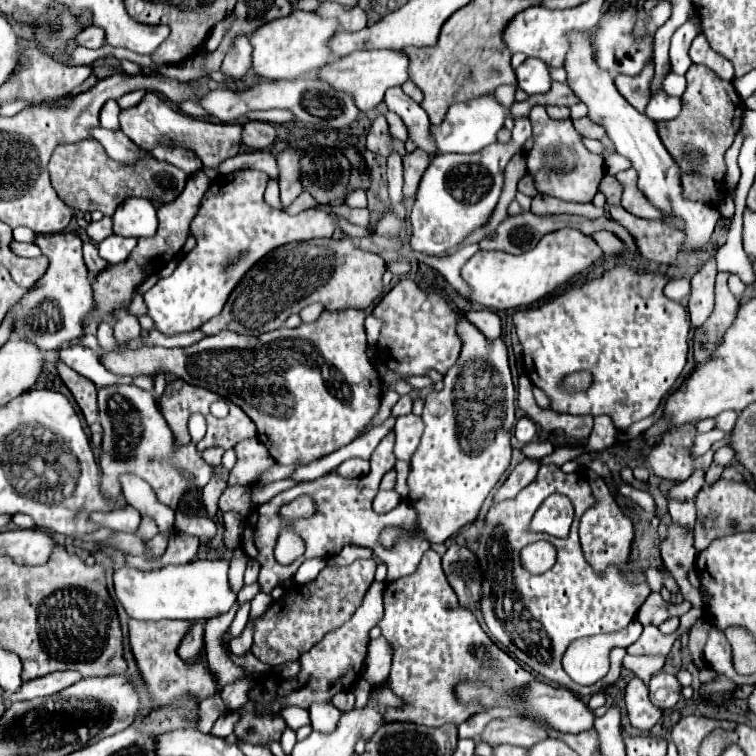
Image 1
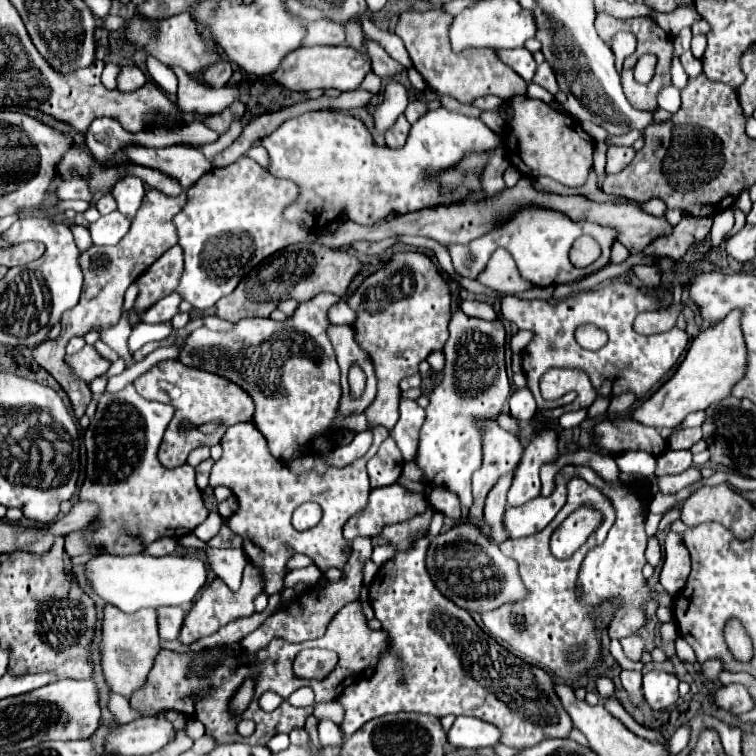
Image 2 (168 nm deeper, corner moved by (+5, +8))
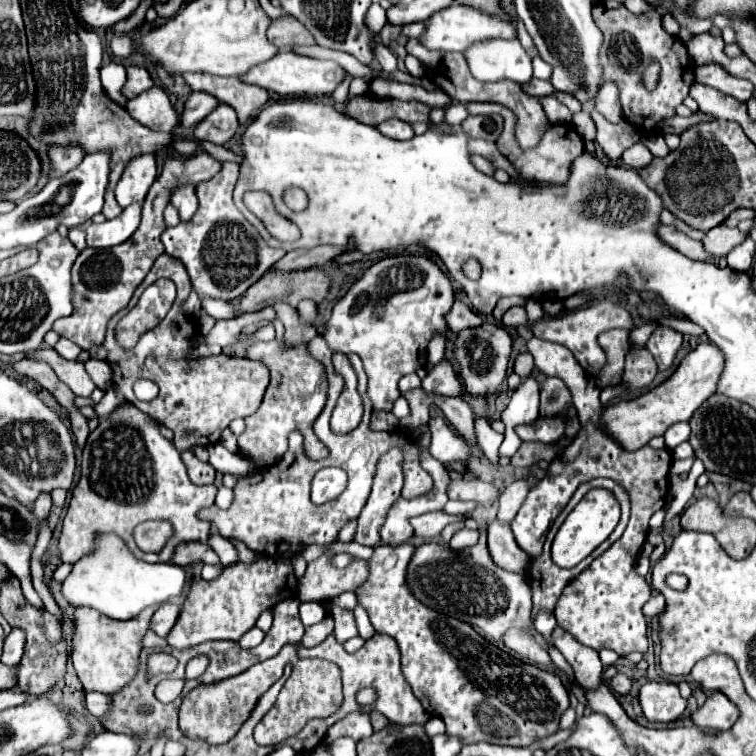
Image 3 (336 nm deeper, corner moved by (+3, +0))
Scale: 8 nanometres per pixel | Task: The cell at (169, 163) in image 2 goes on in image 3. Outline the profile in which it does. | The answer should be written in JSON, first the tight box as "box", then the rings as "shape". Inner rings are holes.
{"box":[171,183,197,221],"shape":[[[185,183],[185,185],[175,187],[173,197],[171,197],[171,203],[173,203],[173,207],[177,207],[177,211],[179,211],[179,215],[181,215],[181,221],[191,219],[191,217],[195,215],[195,211],[197,211],[195,185]]]}

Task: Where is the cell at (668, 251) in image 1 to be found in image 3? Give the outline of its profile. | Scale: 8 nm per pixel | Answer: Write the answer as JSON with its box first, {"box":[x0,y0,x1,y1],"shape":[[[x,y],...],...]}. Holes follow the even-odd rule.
{"box":[703,225,747,259],"shape":[[[719,225],[711,231],[707,231],[703,245],[715,259],[719,259],[719,257],[727,257],[727,253],[742,244],[746,237],[747,235],[739,229],[729,229],[725,225]]]}

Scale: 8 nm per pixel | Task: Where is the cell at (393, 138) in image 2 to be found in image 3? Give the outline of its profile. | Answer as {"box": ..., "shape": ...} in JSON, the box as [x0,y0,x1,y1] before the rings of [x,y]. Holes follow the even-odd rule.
{"box":[377,119,415,139],"shape":[[[387,119],[387,121],[379,123],[377,129],[383,135],[391,137],[391,139],[411,139],[415,135],[413,129],[411,129],[411,125],[405,123],[405,121],[399,121],[399,119]]]}

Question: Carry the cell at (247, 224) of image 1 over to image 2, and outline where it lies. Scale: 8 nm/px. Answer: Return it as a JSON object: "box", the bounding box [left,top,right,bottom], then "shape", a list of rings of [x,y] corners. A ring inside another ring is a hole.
{"box":[173,157,309,311],"shape":[[[249,157],[205,173],[187,191],[187,205],[173,219],[179,245],[185,251],[185,265],[175,293],[197,311],[211,309],[251,271],[251,261],[257,267],[271,253],[305,241],[309,231],[283,217],[283,209],[295,195],[297,189],[291,181],[275,179]],[[267,199],[277,199],[277,205]]]}

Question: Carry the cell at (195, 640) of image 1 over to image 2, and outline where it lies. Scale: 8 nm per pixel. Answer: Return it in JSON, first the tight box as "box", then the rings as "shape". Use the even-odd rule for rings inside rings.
{"box":[159,607,185,641],"shape":[[[159,607],[159,635],[165,641],[173,641],[179,637],[179,631],[185,621],[185,609],[181,607]]]}

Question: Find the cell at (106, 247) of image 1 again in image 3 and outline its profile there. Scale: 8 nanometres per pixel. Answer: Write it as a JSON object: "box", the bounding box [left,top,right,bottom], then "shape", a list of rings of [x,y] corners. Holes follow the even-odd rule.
{"box":[85,205,141,249],"shape":[[[129,205],[123,209],[119,217],[111,221],[105,221],[101,225],[91,223],[89,227],[85,227],[87,247],[105,249],[105,247],[119,245],[135,233],[135,229],[139,227],[139,221],[141,221],[141,205]]]}

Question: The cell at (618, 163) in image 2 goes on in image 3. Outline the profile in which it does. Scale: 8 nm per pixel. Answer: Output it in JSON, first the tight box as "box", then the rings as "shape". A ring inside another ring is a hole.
{"box":[591,109,635,163],"shape":[[[595,109],[591,111],[591,119],[595,121],[597,127],[597,143],[603,147],[611,163],[617,163],[621,153],[635,143],[635,127],[627,125],[627,121],[613,125]]]}

